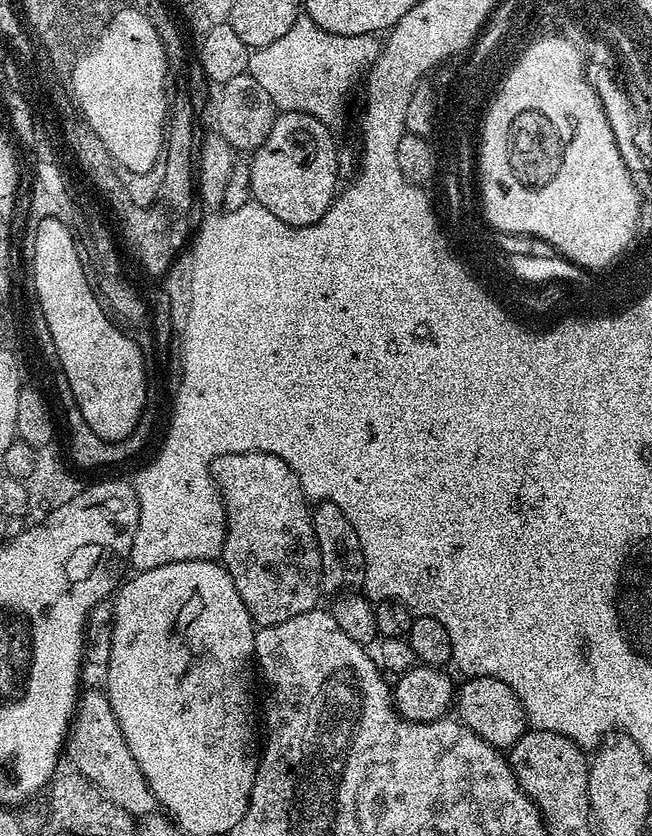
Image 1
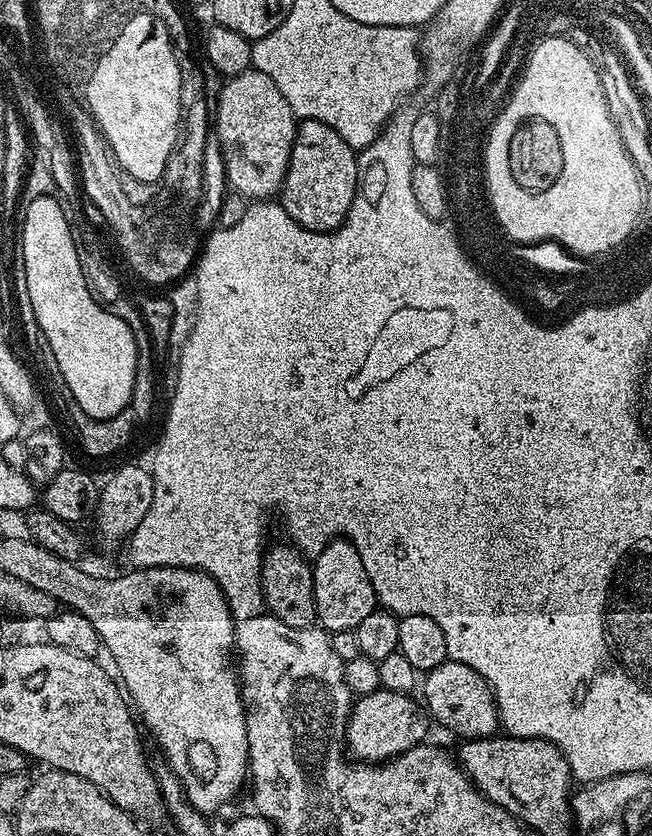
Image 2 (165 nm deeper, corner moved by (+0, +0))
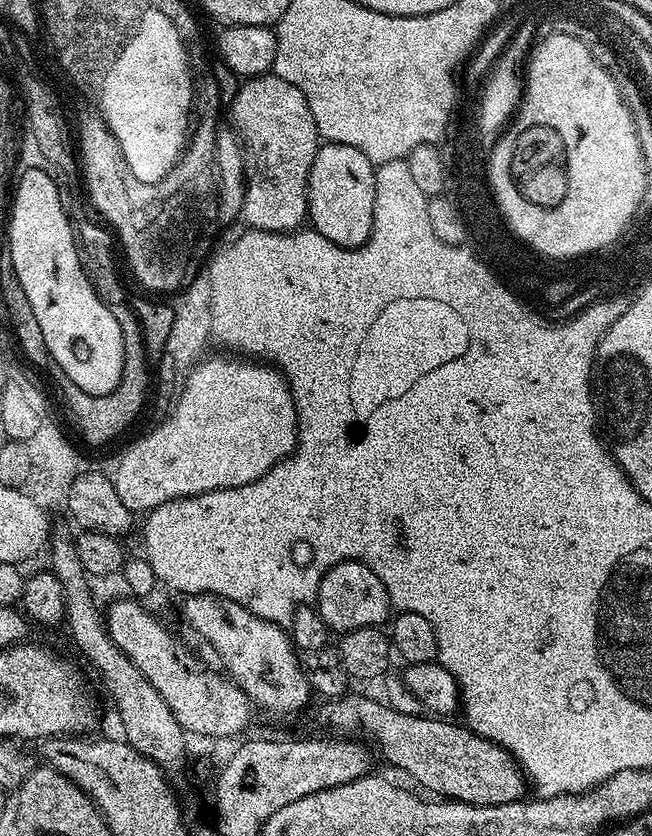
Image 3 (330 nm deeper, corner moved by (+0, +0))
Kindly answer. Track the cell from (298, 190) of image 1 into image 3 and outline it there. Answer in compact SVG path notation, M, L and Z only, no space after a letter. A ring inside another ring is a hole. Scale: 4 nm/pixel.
M321 143L308 175L307 219L311 231L343 248L362 247L374 220L376 169L377 165L362 150L354 150L354 146Z

